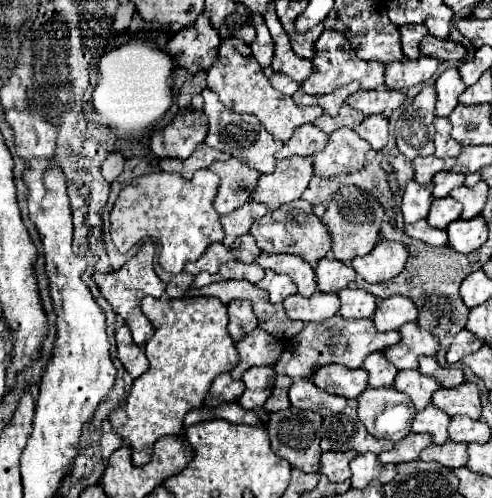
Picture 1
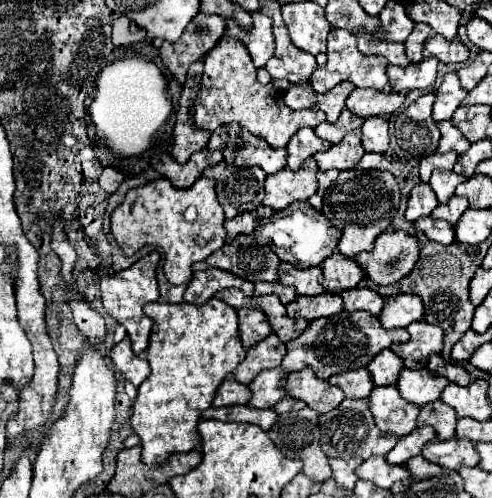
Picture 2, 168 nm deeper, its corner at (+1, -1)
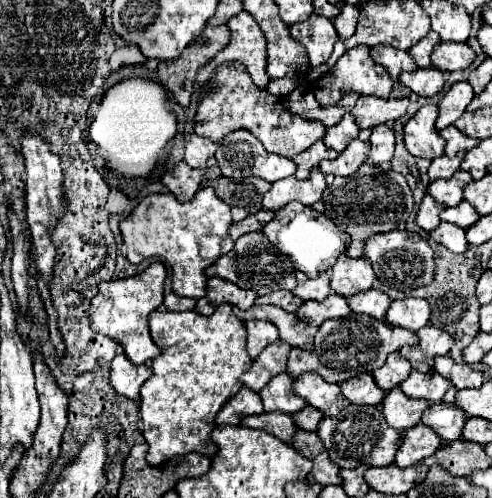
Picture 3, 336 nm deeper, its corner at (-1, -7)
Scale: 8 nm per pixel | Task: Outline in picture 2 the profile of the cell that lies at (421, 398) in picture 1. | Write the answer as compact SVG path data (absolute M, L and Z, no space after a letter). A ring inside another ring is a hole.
M404 367L396 387L406 401L416 403L416 405L426 405L430 401L436 401L448 383L450 381L446 377L440 377L426 367L424 369Z

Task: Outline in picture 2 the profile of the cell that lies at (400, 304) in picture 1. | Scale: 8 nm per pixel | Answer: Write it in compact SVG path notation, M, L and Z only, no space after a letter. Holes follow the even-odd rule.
M402 293L386 297L384 309L380 313L380 323L388 329L394 327L408 327L414 321L420 321L424 317L424 305L422 299L414 293Z

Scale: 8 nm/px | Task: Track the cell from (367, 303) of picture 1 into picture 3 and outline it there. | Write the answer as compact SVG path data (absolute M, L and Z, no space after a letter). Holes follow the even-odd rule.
M368 289L368 291L362 291L362 293L348 297L348 305L354 313L364 313L374 319L384 319L384 315L390 307L390 297L382 291Z

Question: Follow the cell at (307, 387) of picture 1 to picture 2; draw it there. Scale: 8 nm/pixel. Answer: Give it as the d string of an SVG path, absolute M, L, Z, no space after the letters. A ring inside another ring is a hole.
M302 369L290 373L286 379L286 393L290 397L298 397L308 403L318 413L328 413L344 401L342 389L330 385L328 381L320 381L312 369Z

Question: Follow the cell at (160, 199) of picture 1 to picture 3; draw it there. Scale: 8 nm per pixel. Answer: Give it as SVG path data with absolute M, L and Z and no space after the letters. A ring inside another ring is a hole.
M202 187L188 203L176 201L172 193L146 195L120 223L120 233L130 263L142 263L148 257L162 259L172 267L174 293L200 299L206 295L204 269L234 247L234 241L228 235L230 225L230 207L216 197L212 187Z

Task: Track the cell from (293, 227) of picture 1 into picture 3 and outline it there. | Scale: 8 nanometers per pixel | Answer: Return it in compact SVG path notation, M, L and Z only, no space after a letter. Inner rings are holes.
M292 201L276 211L274 221L270 221L262 229L262 233L268 237L270 243L274 243L274 247L278 247L278 251L282 251L294 263L298 271L306 273L308 277L316 277L322 271L328 271L336 263L340 253L344 253L350 245L350 237L340 231L326 215L316 213L312 207L306 207L298 201Z

